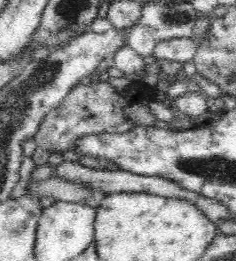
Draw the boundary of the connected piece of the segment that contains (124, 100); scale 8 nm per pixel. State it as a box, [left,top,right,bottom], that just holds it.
[32,80,155,165]

